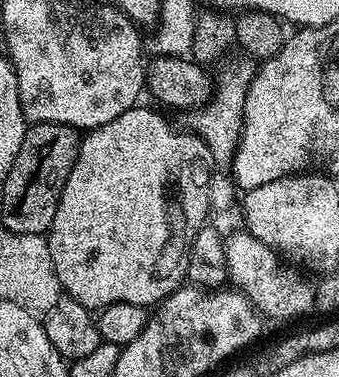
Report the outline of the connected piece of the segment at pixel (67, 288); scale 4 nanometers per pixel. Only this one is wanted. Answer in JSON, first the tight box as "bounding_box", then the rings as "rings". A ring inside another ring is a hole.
{"bounding_box":[46,107,214,311],"rings":[[[134,107],[118,115],[118,119],[110,119],[110,123],[100,125],[97,129],[83,134],[78,159],[74,163],[74,171],[70,171],[70,179],[66,179],[66,187],[62,187],[62,195],[54,211],[52,227],[46,234],[50,247],[50,259],[54,263],[54,275],[58,275],[61,290],[90,311],[99,311],[114,303],[134,303],[145,307],[155,307],[161,301],[165,301],[175,289],[185,284],[188,252],[191,250],[191,244],[194,243],[194,237],[198,235],[199,229],[204,227],[209,220],[207,183],[213,175],[214,162],[208,150],[208,144],[205,143],[204,138],[187,128],[175,129],[162,114],[155,113],[152,109],[140,108]]]}

